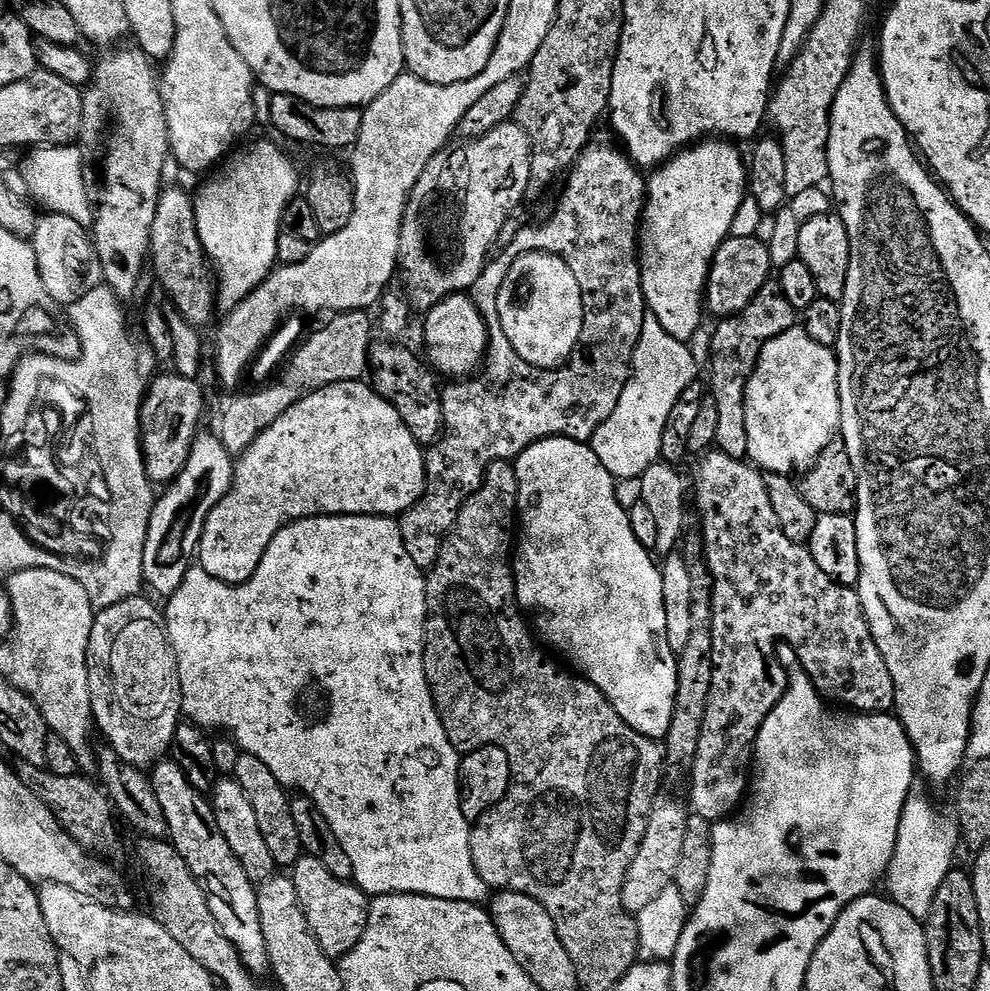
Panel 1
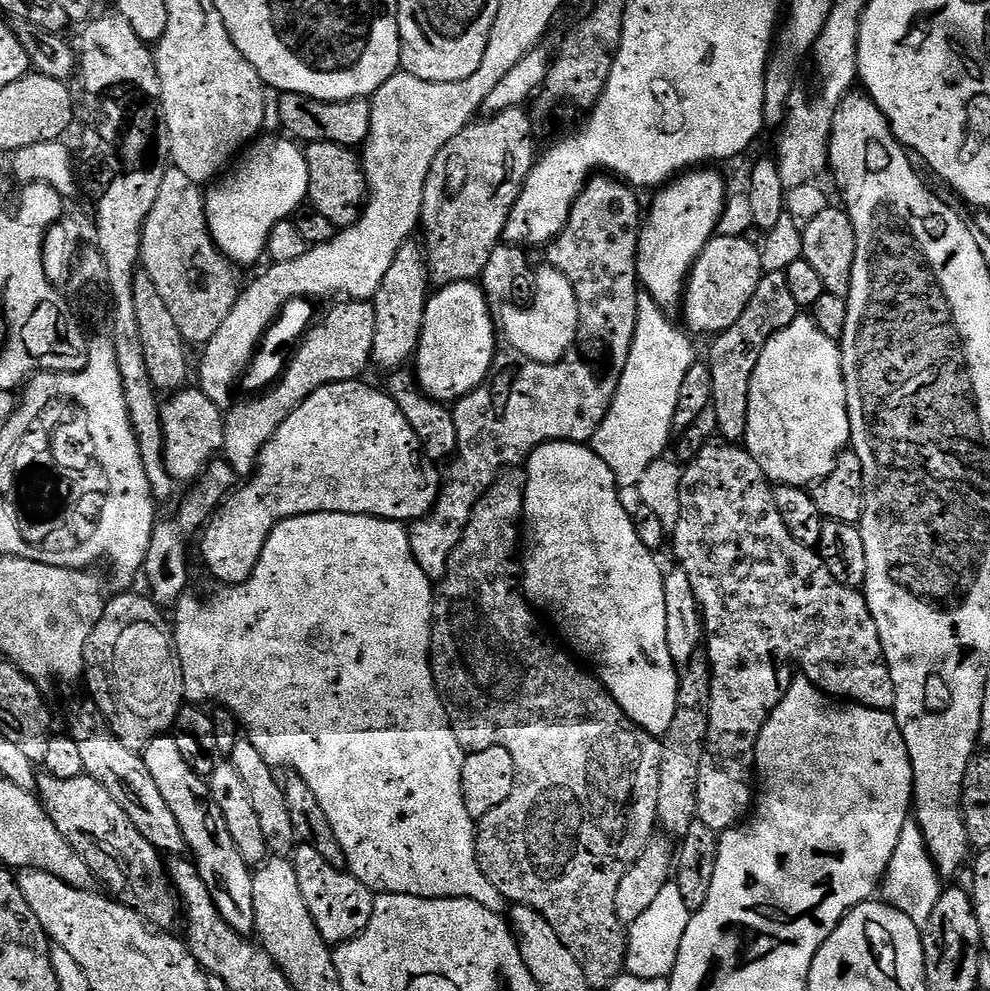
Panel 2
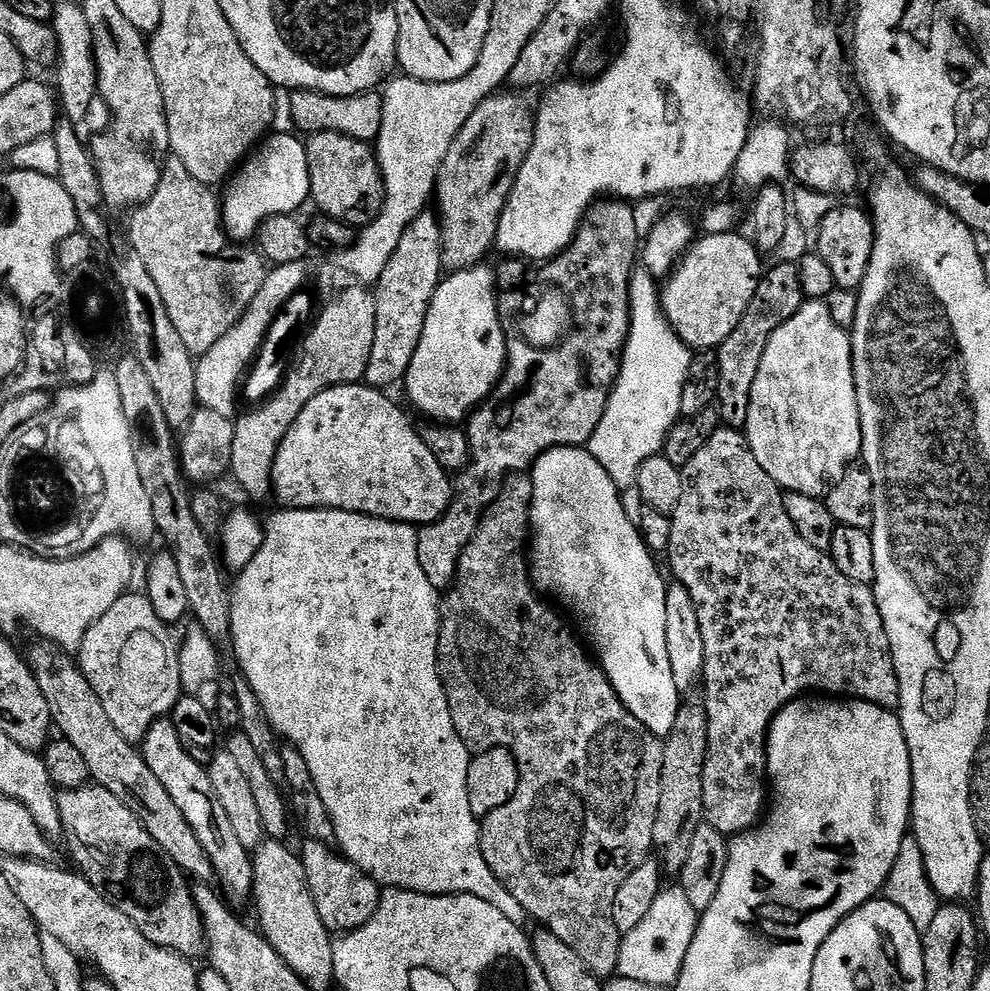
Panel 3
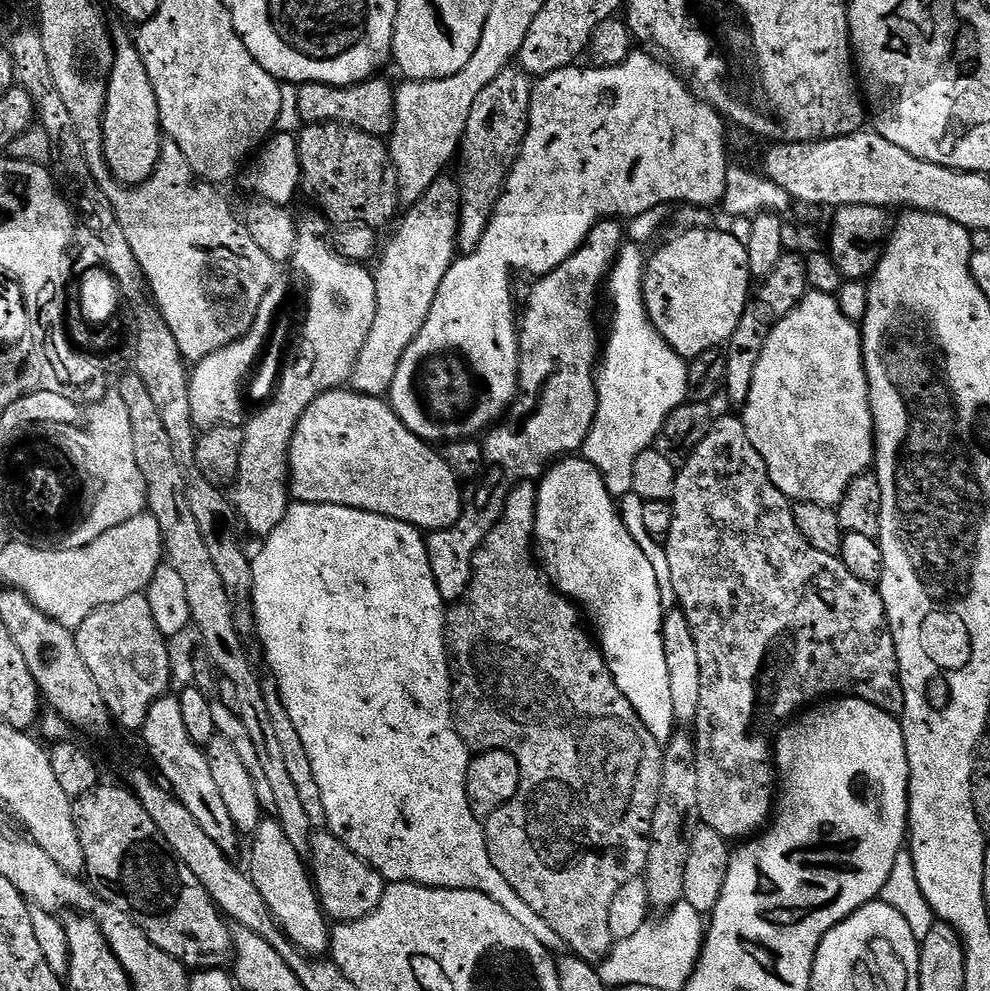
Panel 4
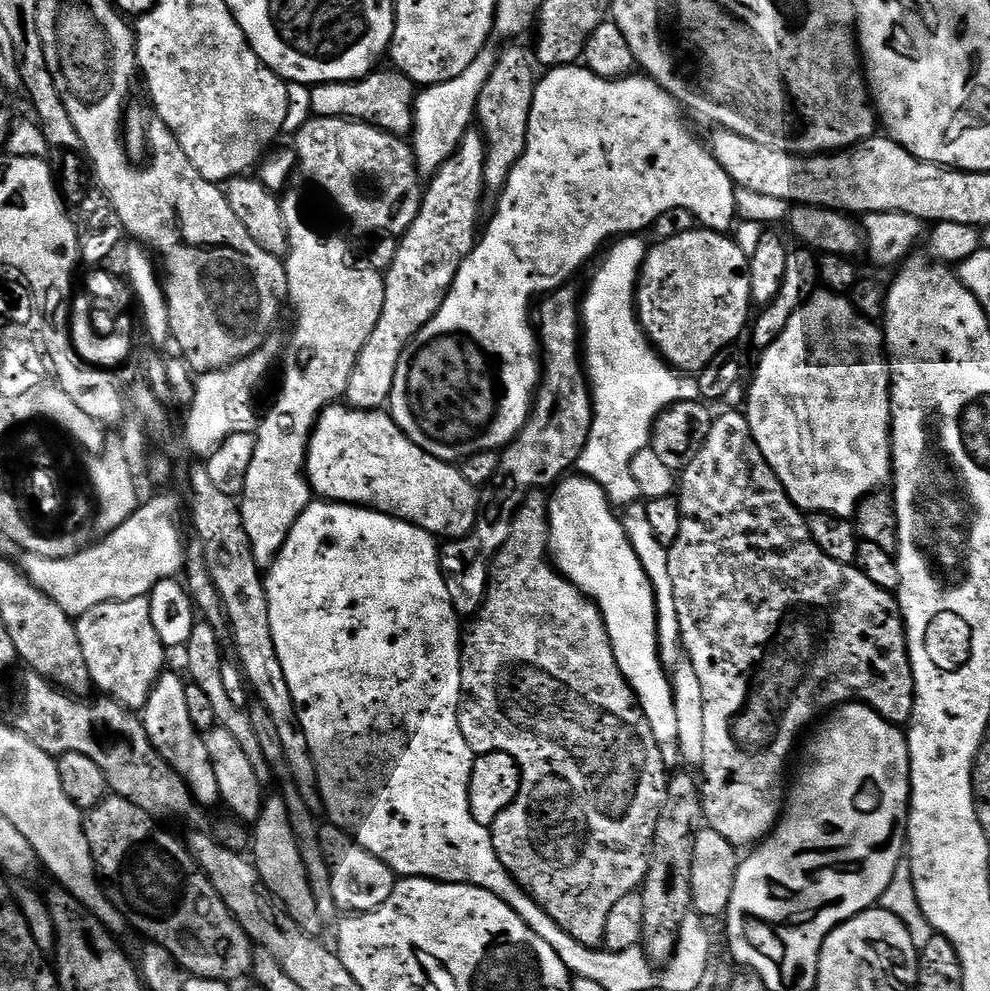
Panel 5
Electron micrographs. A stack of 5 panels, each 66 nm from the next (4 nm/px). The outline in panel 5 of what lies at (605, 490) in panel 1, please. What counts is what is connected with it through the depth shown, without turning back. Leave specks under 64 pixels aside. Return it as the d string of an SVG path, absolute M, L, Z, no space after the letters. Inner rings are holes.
M583 474L565 476L548 496L550 560L602 614L618 670L622 670L650 722L654 742L658 742L658 750L662 750L665 765L679 765L682 757L678 717L674 711L672 681L666 675L656 638L656 599L652 583L646 578L646 570L642 570L642 562L638 562L638 554L634 554L634 546L630 546L623 523L612 511L612 501L594 481Z

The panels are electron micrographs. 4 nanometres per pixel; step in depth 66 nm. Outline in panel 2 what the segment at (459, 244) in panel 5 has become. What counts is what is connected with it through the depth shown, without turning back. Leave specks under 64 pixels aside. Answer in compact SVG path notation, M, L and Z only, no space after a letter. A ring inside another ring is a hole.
M409 242L398 250L382 286L378 286L376 295L371 301L374 306L374 346L372 347L372 364L375 367L400 370L404 364L413 359L416 348L420 345L424 311L430 295L430 277L428 261L423 247L419 243Z

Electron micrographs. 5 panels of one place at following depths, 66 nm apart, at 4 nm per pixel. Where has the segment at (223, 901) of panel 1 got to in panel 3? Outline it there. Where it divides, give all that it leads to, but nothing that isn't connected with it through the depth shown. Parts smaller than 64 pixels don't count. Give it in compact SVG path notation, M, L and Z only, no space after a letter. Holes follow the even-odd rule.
M168 718L154 722L154 726L150 726L150 730L142 741L142 751L146 766L154 770L158 782L166 786L166 791L169 792L170 798L174 798L178 810L186 814L190 828L194 830L194 834L198 834L198 842L202 842L202 850L206 850L214 866L216 880L223 895L229 901L244 899L247 901L252 895L252 883L254 882L253 857L250 855L250 850L242 846L238 834L234 834L234 825L226 815L222 802L218 802L218 794L214 794L214 786L208 777L207 767L194 762L178 730Z

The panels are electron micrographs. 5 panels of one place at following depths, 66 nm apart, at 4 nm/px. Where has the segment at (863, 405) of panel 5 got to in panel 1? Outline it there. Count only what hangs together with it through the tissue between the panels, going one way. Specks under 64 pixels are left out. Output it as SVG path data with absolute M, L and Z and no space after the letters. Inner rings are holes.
M800 326L786 330L786 334L778 334L778 338L766 342L758 358L758 366L746 386L747 459L768 474L803 474L837 439L839 431L840 395L835 351L812 341Z

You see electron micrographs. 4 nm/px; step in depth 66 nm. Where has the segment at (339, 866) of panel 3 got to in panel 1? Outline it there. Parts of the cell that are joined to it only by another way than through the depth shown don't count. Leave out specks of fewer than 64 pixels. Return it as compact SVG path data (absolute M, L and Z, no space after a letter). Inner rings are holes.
M304 854L290 872L294 882L294 890L298 890L298 898L302 910L306 914L306 922L310 922L310 930L322 946L322 950L330 959L339 961L340 957L350 954L354 946L366 934L366 922L368 921L368 905L370 898L356 887L355 883L339 880L318 862L318 858Z

